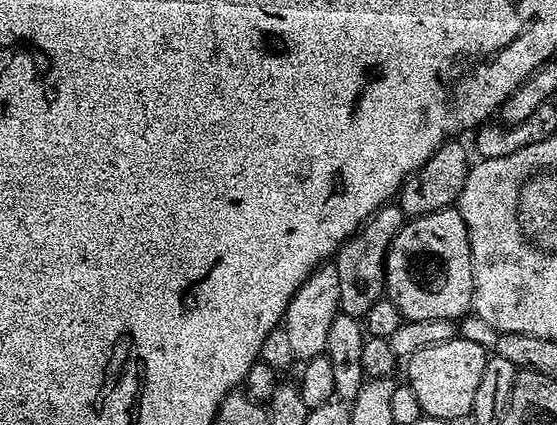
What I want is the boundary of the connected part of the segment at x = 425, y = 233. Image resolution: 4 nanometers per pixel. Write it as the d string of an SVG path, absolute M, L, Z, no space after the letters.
M456 208L411 218L389 245L385 257L385 292L402 319L460 319L473 304L473 265L467 224Z

